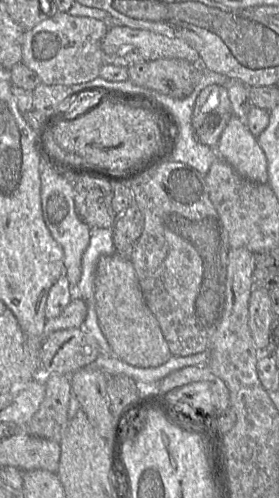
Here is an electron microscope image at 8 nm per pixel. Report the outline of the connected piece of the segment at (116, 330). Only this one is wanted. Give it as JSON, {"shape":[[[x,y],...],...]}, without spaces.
{"shape":[[[117,253],[98,260],[94,296],[98,323],[113,353],[122,361],[140,368],[159,367],[172,356],[160,325],[147,306],[132,262]]]}

